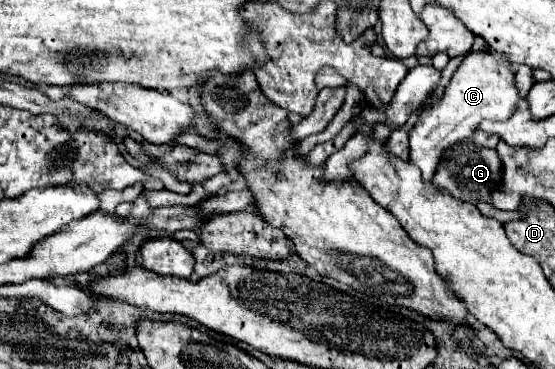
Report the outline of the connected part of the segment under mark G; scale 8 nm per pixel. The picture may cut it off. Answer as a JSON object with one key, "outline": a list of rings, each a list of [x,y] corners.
{"outline":[[[462,140],[450,148],[444,150],[442,160],[434,172],[432,184],[444,188],[450,196],[456,196],[462,202],[478,204],[478,202],[490,202],[494,190],[498,192],[502,184],[502,162],[496,152],[496,148],[484,148],[478,146],[472,140]]]}

